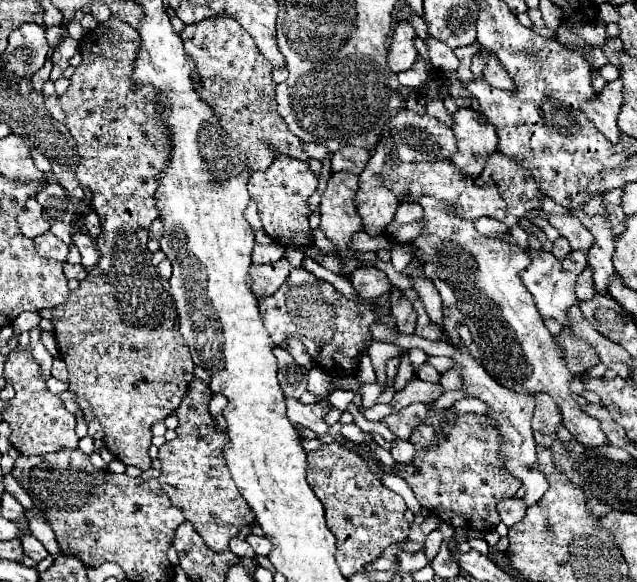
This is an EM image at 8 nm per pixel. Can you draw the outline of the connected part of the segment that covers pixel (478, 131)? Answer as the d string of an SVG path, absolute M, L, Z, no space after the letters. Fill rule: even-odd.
M459 109L453 113L453 133L457 135L457 151L451 163L467 177L481 175L485 159L497 151L497 131L483 121L473 109Z

